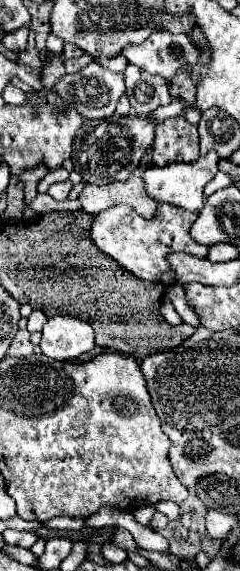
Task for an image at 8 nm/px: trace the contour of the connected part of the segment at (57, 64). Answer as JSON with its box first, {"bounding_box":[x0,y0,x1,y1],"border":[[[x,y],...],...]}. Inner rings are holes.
{"bounding_box":[44,55,66,87],"border":[[[50,55],[50,65],[46,67],[46,75],[44,75],[44,87],[52,87],[56,81],[60,81],[66,75],[64,71],[64,63],[60,57],[52,57]]]}

